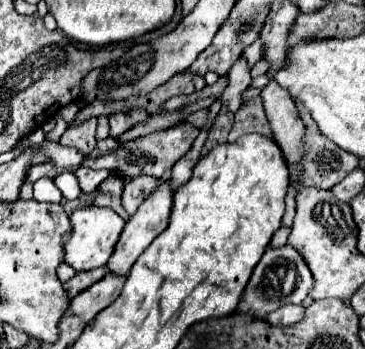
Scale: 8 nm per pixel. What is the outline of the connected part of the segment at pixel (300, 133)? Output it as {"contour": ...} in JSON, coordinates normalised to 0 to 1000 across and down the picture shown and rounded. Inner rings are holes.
{"contour":[[[742,223],[737,241],[715,258],[715,281],[732,321],[732,344],[753,384],[753,407],[770,418],[770,430],[792,453],[792,487],[819,493],[814,464],[830,447],[825,401],[836,390],[836,361],[814,327],[797,269]]]}

